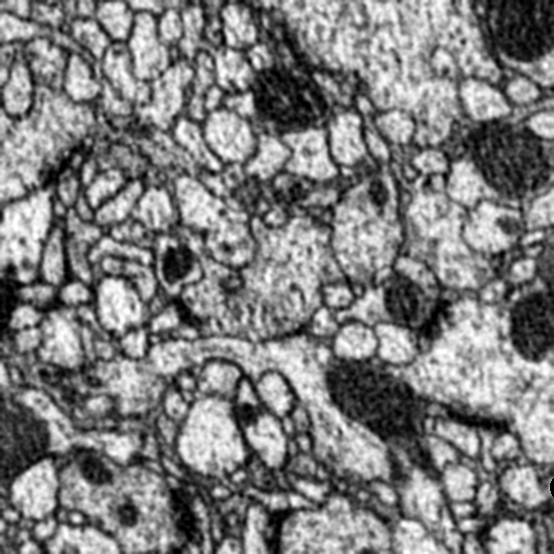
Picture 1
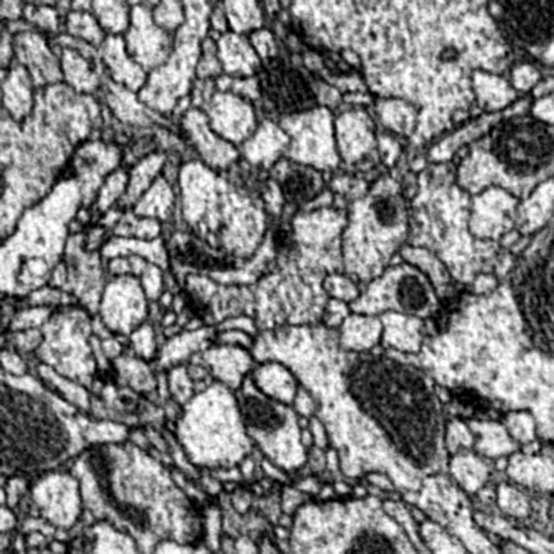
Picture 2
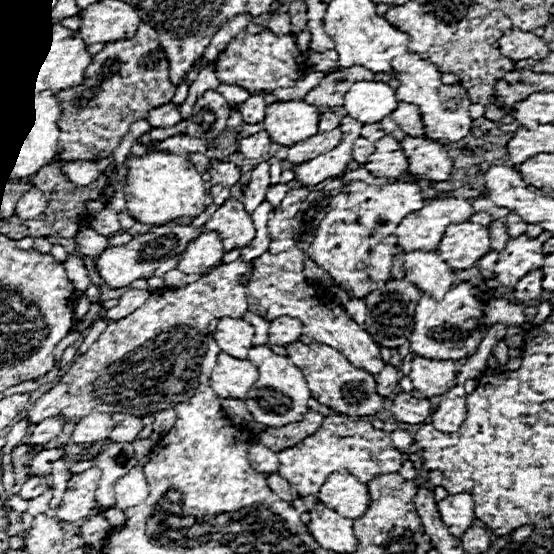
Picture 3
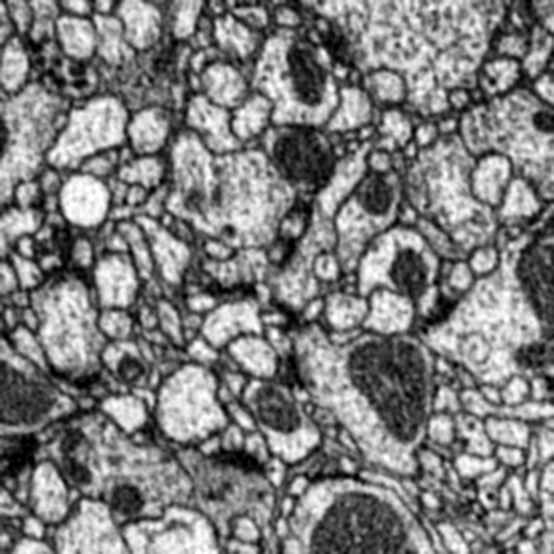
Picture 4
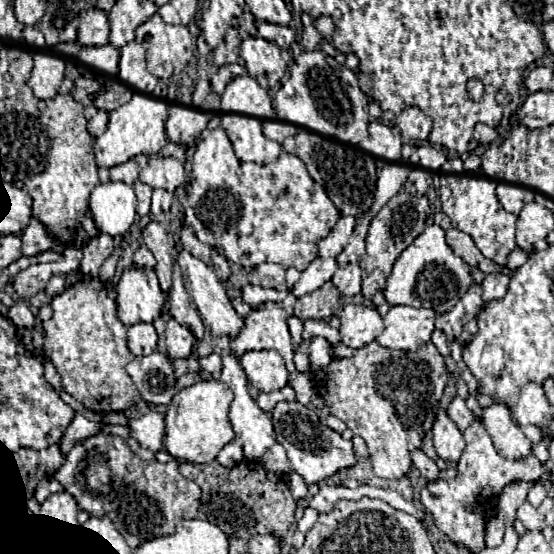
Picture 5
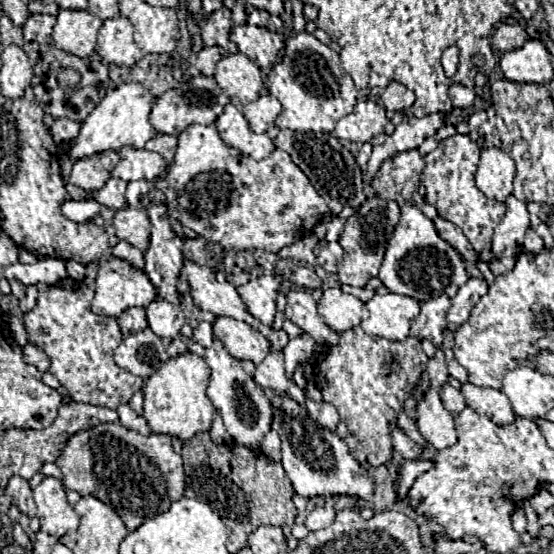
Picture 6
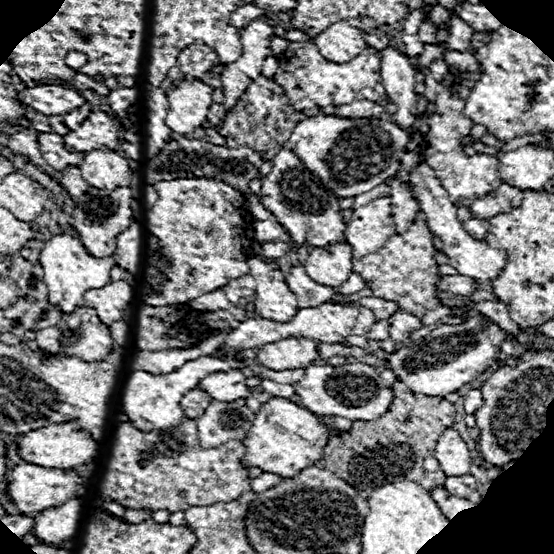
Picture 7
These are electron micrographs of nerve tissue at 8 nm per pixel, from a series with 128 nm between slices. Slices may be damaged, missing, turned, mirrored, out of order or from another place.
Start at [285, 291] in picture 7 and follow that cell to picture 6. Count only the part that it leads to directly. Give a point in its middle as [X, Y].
[260, 294]

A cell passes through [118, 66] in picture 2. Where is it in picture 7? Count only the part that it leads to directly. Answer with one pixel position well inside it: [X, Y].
[7, 235]

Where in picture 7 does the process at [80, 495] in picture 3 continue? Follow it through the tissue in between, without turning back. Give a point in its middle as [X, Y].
[506, 197]

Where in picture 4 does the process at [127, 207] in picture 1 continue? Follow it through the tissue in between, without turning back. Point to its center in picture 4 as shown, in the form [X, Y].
[149, 130]

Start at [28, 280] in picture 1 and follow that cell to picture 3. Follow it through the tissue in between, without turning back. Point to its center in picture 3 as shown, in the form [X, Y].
[362, 39]

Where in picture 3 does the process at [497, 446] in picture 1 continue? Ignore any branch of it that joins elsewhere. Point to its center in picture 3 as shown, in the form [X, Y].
[130, 490]

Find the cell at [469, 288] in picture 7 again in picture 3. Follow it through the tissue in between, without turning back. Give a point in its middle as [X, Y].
[48, 428]

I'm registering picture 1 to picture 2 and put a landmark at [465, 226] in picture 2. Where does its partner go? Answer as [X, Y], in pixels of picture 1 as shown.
[463, 235]

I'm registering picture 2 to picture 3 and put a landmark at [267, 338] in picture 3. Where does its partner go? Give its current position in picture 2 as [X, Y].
[349, 305]

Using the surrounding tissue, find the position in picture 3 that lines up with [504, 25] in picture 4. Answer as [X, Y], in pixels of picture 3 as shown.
[501, 533]

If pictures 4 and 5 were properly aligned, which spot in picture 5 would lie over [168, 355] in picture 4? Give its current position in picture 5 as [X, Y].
[192, 372]

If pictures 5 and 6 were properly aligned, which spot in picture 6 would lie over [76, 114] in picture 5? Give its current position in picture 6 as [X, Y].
[44, 114]

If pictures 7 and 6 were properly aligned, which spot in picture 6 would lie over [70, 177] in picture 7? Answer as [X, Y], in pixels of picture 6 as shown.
[204, 52]

